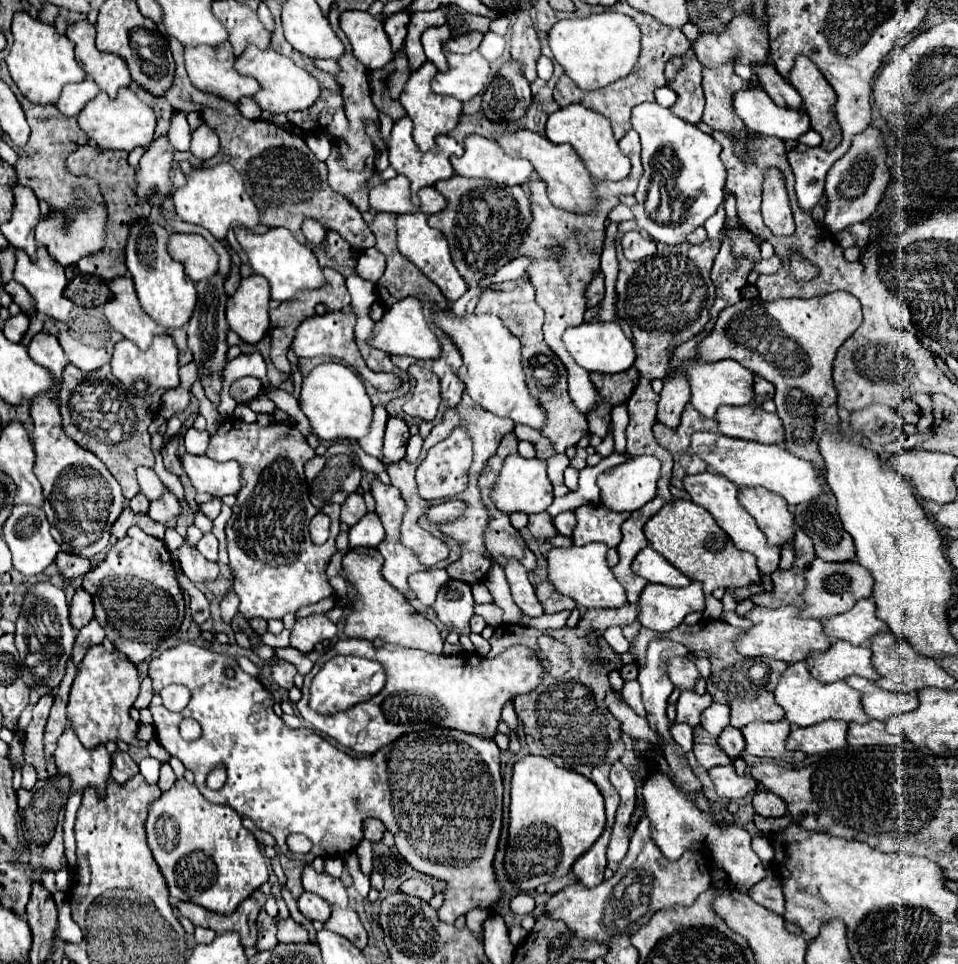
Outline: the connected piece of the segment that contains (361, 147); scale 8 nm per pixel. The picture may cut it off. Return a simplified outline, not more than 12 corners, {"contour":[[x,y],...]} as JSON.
{"contour":[[365,133],[333,141],[329,185],[360,212],[370,208],[375,147]]}

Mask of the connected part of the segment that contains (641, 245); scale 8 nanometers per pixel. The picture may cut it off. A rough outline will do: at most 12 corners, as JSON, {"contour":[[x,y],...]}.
{"contour":[[639,231],[621,237],[629,261],[653,255],[655,241]]}

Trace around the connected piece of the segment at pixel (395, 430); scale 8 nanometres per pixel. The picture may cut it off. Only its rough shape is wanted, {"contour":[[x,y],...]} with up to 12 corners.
{"contour":[[391,417],[383,443],[383,465],[405,457],[409,427]]}

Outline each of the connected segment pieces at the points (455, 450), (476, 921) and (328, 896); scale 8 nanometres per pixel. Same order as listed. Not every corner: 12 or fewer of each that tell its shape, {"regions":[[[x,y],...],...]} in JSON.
{"regions":[[[455,429],[417,469],[419,495],[443,499],[467,487],[471,439]],[[483,909],[467,913],[467,927],[483,941],[483,923],[489,913]],[[303,871],[303,887],[329,905],[347,907],[347,893],[339,879]]]}

